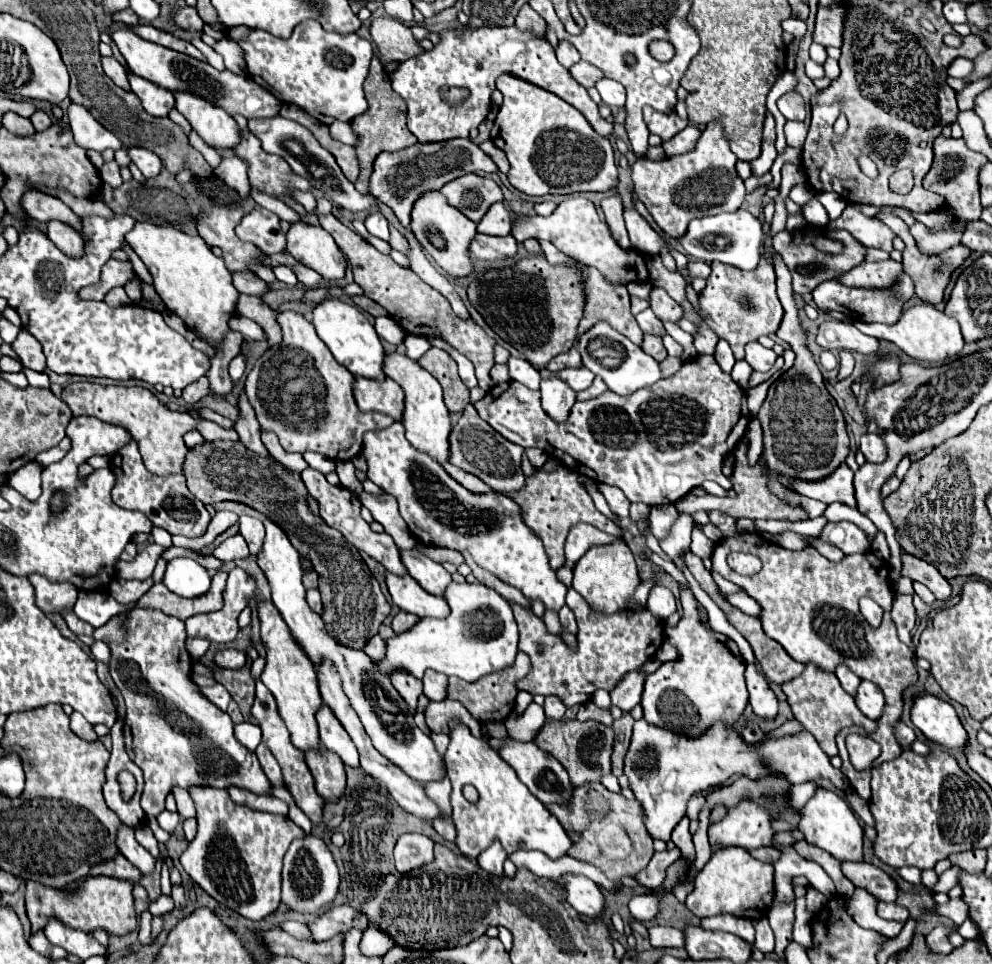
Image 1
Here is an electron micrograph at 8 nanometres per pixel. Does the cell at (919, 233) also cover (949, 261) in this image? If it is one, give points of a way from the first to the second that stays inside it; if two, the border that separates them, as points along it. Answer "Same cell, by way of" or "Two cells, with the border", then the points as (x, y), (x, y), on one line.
Two cells, with the border (910, 234), (915, 240), (918, 250), (922, 254), (930, 256), (943, 254), (960, 243)

